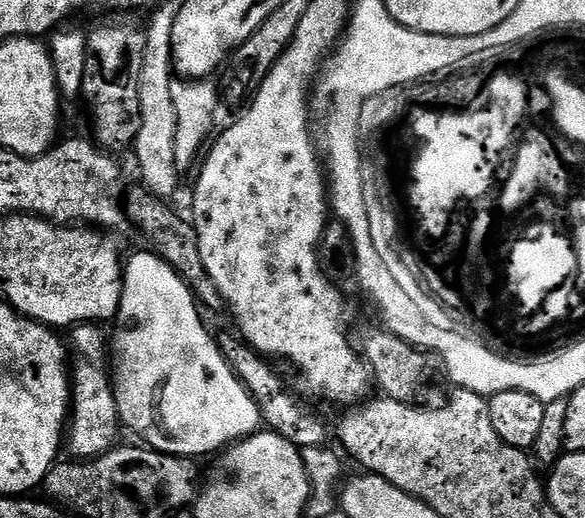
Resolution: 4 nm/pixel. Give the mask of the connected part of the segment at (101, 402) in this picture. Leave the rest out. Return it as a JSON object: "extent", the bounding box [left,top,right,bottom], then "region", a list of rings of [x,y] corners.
{"extent":[65,323,121,460],"region":[[[85,323],[70,332],[69,347],[73,352],[73,402],[69,412],[69,430],[65,443],[76,460],[94,459],[116,446],[121,424],[112,376],[109,374],[109,339],[102,326]]]}

